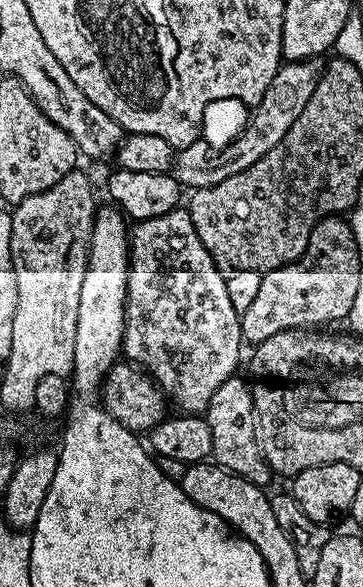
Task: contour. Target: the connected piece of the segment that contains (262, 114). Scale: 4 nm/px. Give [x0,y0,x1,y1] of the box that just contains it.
[173,57,324,190]

